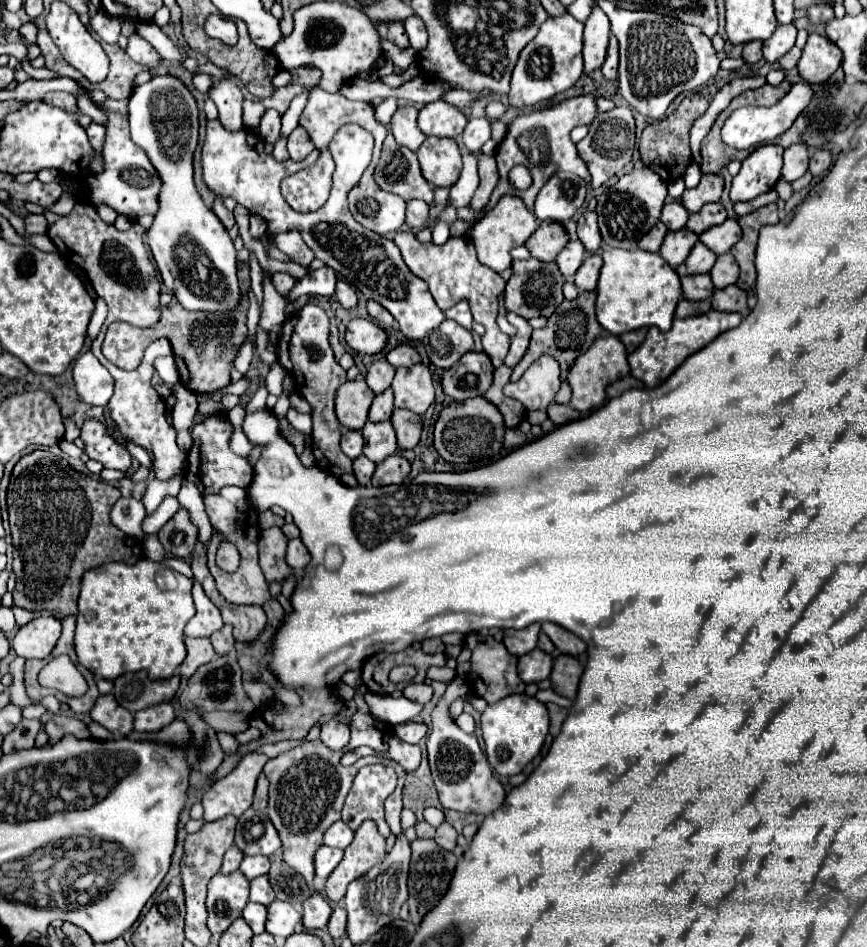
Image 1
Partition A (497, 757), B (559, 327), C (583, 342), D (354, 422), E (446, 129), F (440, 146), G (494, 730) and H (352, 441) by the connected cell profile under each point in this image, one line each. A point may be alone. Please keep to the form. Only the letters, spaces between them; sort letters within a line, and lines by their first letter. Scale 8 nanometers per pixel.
A G
B C
D
E
F
H

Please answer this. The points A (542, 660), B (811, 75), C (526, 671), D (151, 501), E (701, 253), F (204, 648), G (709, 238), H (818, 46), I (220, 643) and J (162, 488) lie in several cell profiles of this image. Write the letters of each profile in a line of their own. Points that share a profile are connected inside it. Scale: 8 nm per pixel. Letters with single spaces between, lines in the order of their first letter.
A C
B H
D J
E
F
G
I

